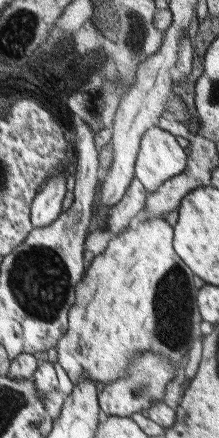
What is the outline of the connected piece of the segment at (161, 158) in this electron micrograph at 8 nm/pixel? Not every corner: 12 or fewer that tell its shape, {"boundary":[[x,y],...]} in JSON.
{"boundary":[[155,125],[142,136],[135,177],[153,193],[185,171],[187,150]]}

